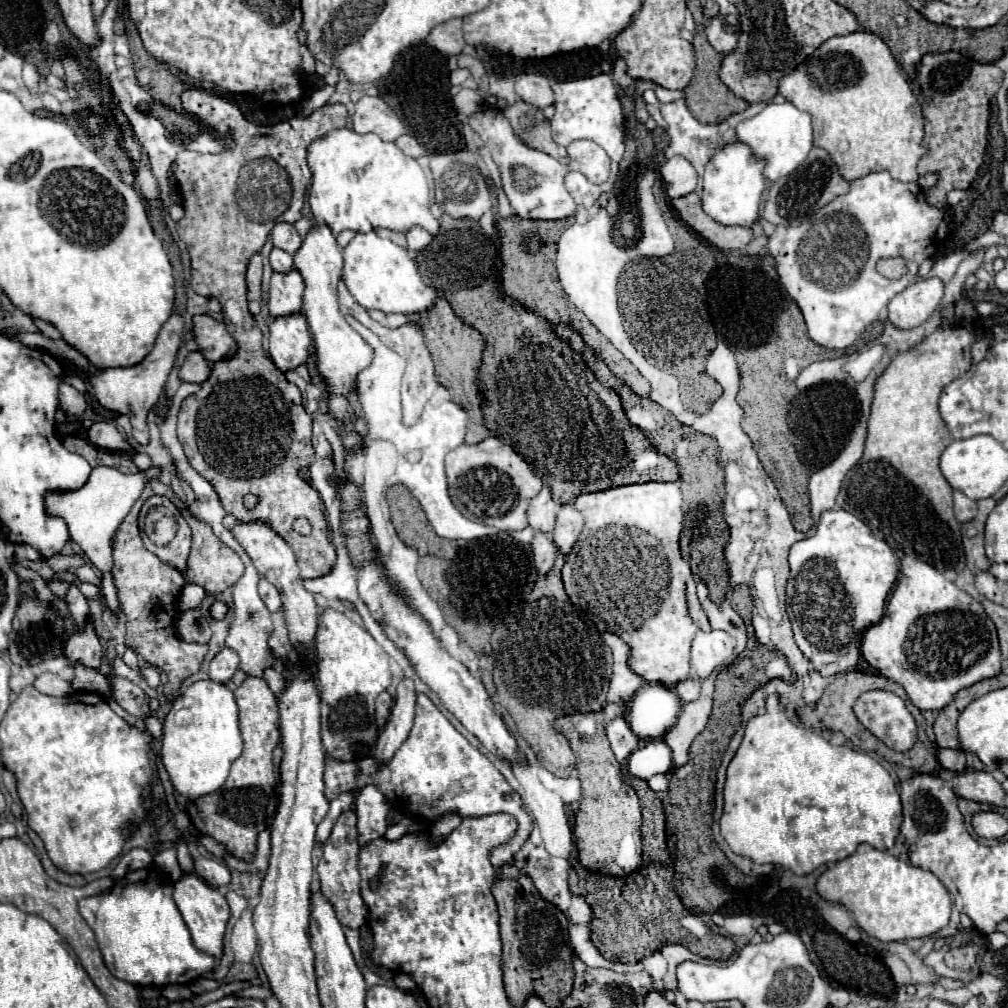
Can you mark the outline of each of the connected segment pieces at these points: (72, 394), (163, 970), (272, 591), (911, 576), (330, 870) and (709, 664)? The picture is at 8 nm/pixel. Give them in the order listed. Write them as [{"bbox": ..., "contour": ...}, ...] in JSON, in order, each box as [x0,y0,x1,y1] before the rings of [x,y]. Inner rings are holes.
[{"bbox":[58,380,86,414],"contour":[[[66,380],[60,382],[58,388],[58,400],[60,400],[60,408],[68,414],[82,414],[86,410],[86,398],[84,394],[80,394],[76,388],[72,388]]]},{"bbox":[78,872,216,986],"contour":[[[142,872],[132,876],[118,880],[110,892],[88,896],[78,902],[82,918],[96,934],[108,970],[116,978],[136,986],[188,984],[214,970],[216,958],[194,946],[190,930],[174,904],[172,886]]]},{"bbox":[258,578,282,612],"contour":[[[260,578],[258,592],[260,592],[260,598],[264,600],[264,604],[268,606],[268,610],[270,610],[270,612],[282,612],[280,592],[276,590],[276,586],[274,586],[274,584],[270,584],[266,578]]]},{"bbox":[862,556,1002,712],"contour":[[[912,556],[902,558],[900,578],[892,592],[892,598],[888,600],[884,618],[864,632],[862,656],[880,672],[880,676],[898,682],[906,690],[910,702],[922,712],[942,710],[952,702],[958,690],[968,688],[984,678],[998,676],[1002,660],[996,626],[982,610],[982,604],[968,596],[964,590],[956,588],[954,582],[946,580],[942,572]]]},{"bbox":[318,810,366,928],"contour":[[[346,810],[340,814],[338,822],[332,828],[324,844],[324,856],[318,864],[318,874],[322,882],[322,894],[334,904],[336,916],[342,926],[360,928],[366,922],[366,906],[360,896],[360,872],[358,872],[358,830],[356,830],[356,814],[354,810]]]},{"bbox":[692,630,736,678],"contour":[[[698,630],[692,640],[692,676],[696,678],[708,678],[716,666],[726,662],[736,648],[736,640],[724,632],[724,630],[712,630],[702,632]]]}]

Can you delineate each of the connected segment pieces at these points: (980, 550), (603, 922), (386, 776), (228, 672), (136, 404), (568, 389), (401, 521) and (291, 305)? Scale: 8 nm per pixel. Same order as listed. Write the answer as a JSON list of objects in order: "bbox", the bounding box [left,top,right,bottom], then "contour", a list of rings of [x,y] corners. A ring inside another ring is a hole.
[{"bbox":[962,498,996,572],"contour":[[[994,498],[980,500],[980,514],[972,522],[962,524],[962,542],[966,550],[966,560],[974,570],[980,572],[986,572],[992,564],[984,554],[984,524],[994,506],[996,506]]]},{"bbox":[574,770,736,972],"contour":[[[624,770],[624,778],[636,790],[642,804],[642,818],[644,818],[642,820],[642,848],[644,848],[642,864],[634,876],[626,876],[626,878],[598,874],[598,882],[602,884],[602,888],[596,894],[586,896],[588,904],[594,910],[592,940],[590,940],[590,926],[580,924],[578,942],[574,942],[574,952],[592,968],[610,968],[616,972],[642,970],[642,964],[634,964],[634,962],[640,962],[642,958],[654,954],[666,944],[682,944],[702,958],[728,960],[736,950],[732,938],[712,934],[712,930],[702,922],[700,916],[684,908],[684,904],[680,902],[672,886],[674,862],[666,846],[664,808],[658,794],[650,790],[650,786],[642,778],[634,778],[628,770]],[[624,962],[630,962],[630,964],[624,964]]]},{"bbox":[326,694,532,869],"contour":[[[418,694],[416,704],[418,708],[414,716],[414,726],[406,742],[384,766],[378,766],[374,758],[336,762],[326,756],[326,798],[334,800],[344,790],[360,790],[366,784],[376,784],[394,810],[416,820],[424,820],[428,824],[436,822],[438,816],[446,814],[448,810],[460,812],[462,816],[470,818],[500,812],[512,814],[518,820],[518,830],[509,842],[490,853],[490,861],[495,869],[512,863],[514,854],[523,846],[532,830],[532,820],[522,806],[522,798],[510,788],[510,784],[496,770],[496,766],[448,722],[448,718],[432,704],[432,700],[426,694]]]},{"bbox":[208,648,238,684],"contour":[[[224,648],[222,652],[218,652],[212,658],[212,662],[208,666],[208,676],[214,682],[228,684],[236,670],[238,670],[238,656],[236,656],[236,652],[230,650],[230,648]]]},{"bbox":[90,312,184,444],"contour":[[[172,312],[172,316],[164,322],[164,326],[158,334],[154,350],[140,364],[136,364],[132,368],[96,370],[96,374],[90,376],[90,382],[92,382],[92,388],[94,388],[94,394],[96,394],[98,402],[112,412],[130,416],[132,426],[134,426],[132,434],[140,444],[148,444],[146,414],[158,402],[158,398],[164,390],[164,384],[166,384],[168,374],[172,370],[172,364],[174,364],[174,356],[176,356],[176,352],[180,348],[180,342],[182,342],[182,332],[184,332],[184,318],[176,312]]]},{"bbox":[418,214,678,504],"contour":[[[442,214],[440,232],[426,254],[418,254],[418,270],[444,294],[452,310],[486,338],[478,378],[486,428],[524,456],[552,488],[556,502],[568,504],[578,494],[622,484],[678,480],[676,462],[662,456],[642,430],[630,424],[620,396],[594,378],[568,342],[560,340],[542,316],[522,306],[518,310],[502,292],[496,292],[498,248],[480,232],[478,222]]]},{"bbox":[388,486,456,558],"contour":[[[404,486],[392,488],[388,492],[388,506],[392,512],[392,522],[400,540],[416,548],[420,556],[434,554],[438,558],[454,558],[456,546],[446,538],[438,538],[432,526],[426,520],[424,510],[418,506],[418,500]]]},{"bbox":[268,268,304,316],"contour":[[[296,268],[290,272],[272,272],[268,308],[272,316],[288,316],[302,308],[304,280]]]}]

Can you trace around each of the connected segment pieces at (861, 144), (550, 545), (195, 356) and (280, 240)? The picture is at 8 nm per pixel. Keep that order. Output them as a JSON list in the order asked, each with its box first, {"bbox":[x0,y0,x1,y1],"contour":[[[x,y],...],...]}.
[{"bbox":[778,30,928,182],"contour":[[[858,30],[846,36],[834,36],[824,42],[808,62],[800,64],[792,74],[780,80],[778,92],[794,106],[806,110],[812,116],[814,144],[828,150],[834,158],[838,172],[848,182],[858,180],[870,172],[886,170],[900,182],[916,182],[918,160],[928,152],[924,146],[924,114],[918,98],[912,94],[912,86],[902,72],[900,64],[892,56],[888,44],[866,30]]]},{"bbox":[532,532,558,576],"contour":[[[536,532],[534,540],[532,540],[532,554],[534,554],[534,564],[536,564],[538,574],[544,576],[552,568],[558,550],[556,550],[554,542],[550,542],[550,536],[548,534]]]},{"bbox":[180,352,210,384],"contour":[[[190,352],[180,368],[180,380],[202,384],[210,376],[210,364],[202,352]]]},{"bbox":[272,222,302,254],"contour":[[[278,222],[274,226],[274,230],[272,230],[272,242],[274,242],[274,246],[278,246],[278,248],[290,252],[290,254],[294,254],[300,248],[302,238],[300,238],[300,234],[296,232],[296,228],[292,224]]]}]

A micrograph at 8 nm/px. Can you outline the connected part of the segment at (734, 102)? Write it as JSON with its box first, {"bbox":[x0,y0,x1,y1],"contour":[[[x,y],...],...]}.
{"bbox":[680,22,750,124],"contour":[[[702,22],[696,24],[696,34],[694,34],[692,44],[694,44],[694,52],[696,52],[696,70],[694,70],[694,78],[692,78],[690,86],[684,88],[684,97],[680,100],[684,100],[686,108],[694,114],[694,118],[698,118],[704,124],[718,124],[718,122],[726,120],[730,114],[746,110],[746,106],[750,106],[750,104],[746,104],[746,100],[738,98],[732,90],[728,90],[728,86],[718,78],[720,54],[710,46],[710,42],[704,34],[704,24]]]}

